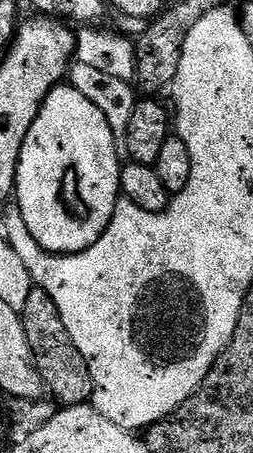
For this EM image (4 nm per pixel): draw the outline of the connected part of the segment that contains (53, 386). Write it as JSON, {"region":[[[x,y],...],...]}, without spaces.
{"region":[[[33,289],[27,297],[22,311],[26,340],[30,344],[30,352],[34,364],[38,368],[38,376],[42,376],[44,389],[61,407],[83,406],[92,397],[92,377],[88,361],[74,348],[74,340],[70,340],[70,332],[66,332],[66,324],[62,324],[62,316],[58,316],[58,308],[54,300],[46,296],[46,292]]]}

